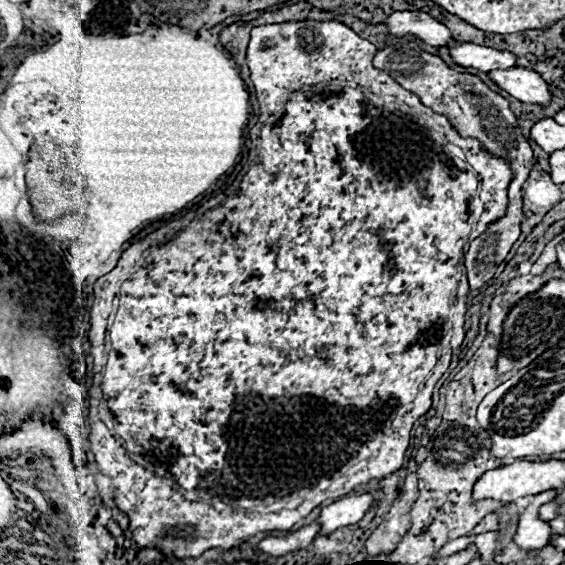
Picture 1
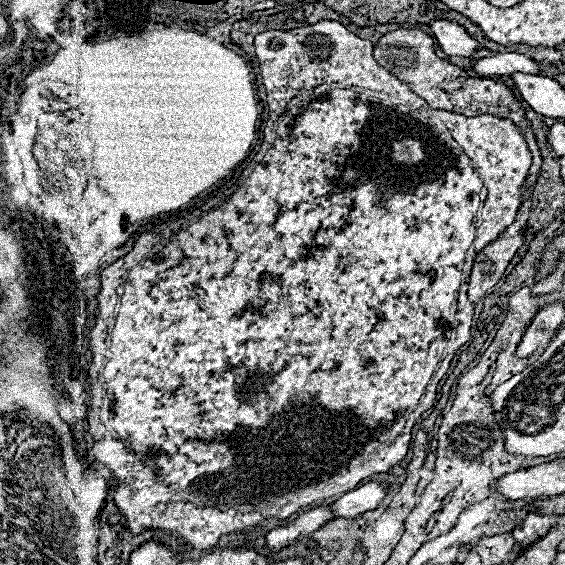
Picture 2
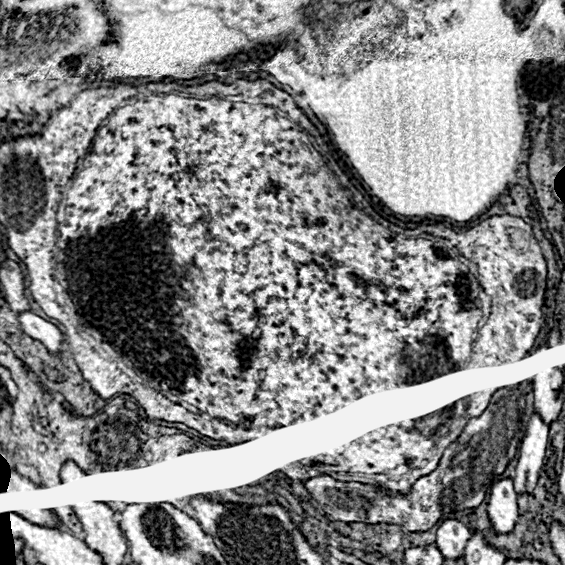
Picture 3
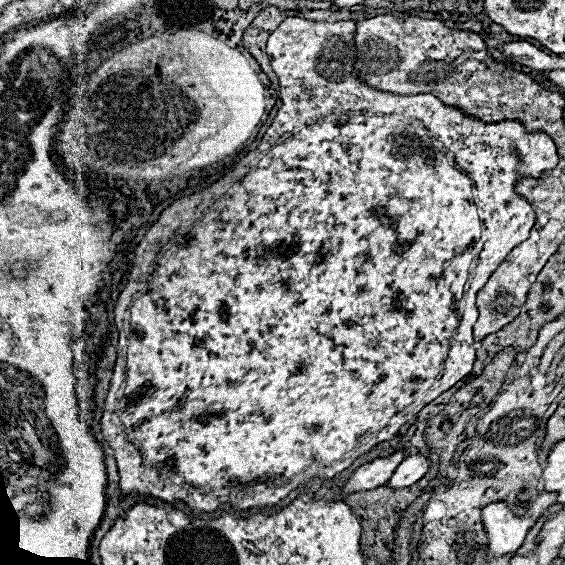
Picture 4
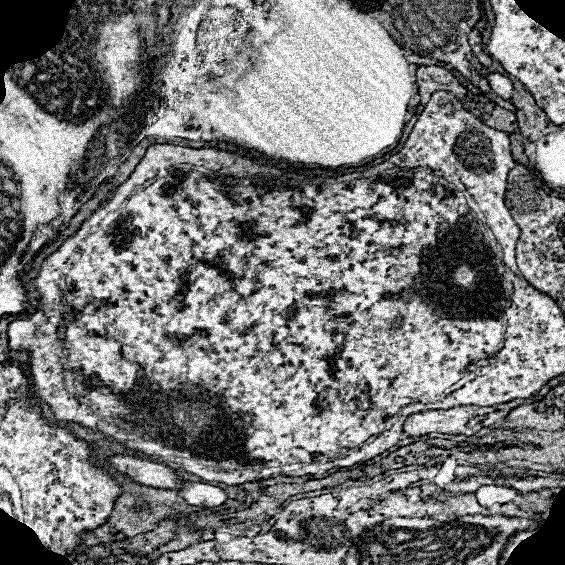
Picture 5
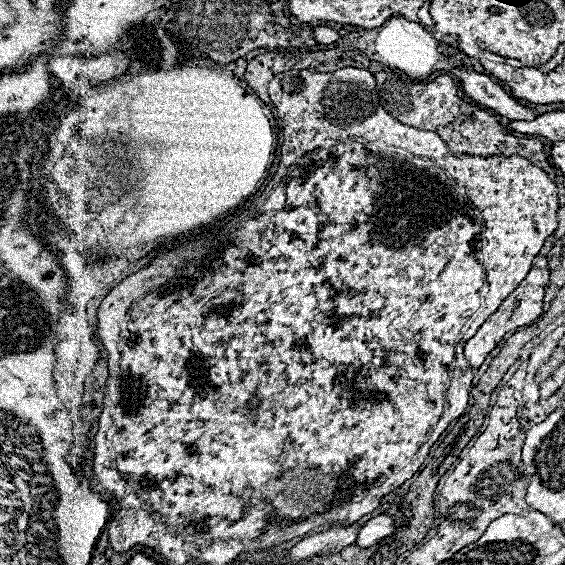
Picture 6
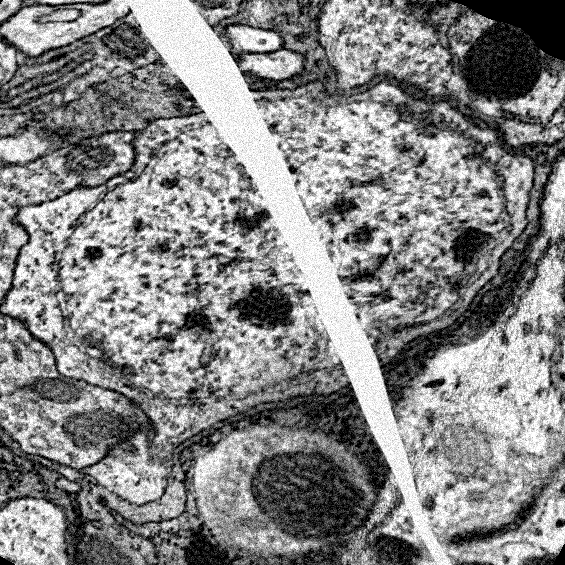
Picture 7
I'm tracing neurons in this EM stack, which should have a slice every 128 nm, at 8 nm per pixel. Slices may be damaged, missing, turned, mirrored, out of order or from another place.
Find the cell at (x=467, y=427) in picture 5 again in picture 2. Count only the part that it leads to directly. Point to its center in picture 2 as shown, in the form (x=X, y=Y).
(x=490, y=265)

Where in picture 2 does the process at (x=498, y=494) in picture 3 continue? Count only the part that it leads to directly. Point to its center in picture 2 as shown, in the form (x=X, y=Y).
(x=546, y=96)

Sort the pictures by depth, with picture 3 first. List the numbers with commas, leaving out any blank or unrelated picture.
3, 1, 2, 5, 6, 4, 7

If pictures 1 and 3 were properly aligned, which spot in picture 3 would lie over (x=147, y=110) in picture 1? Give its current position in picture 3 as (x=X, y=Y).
(x=444, y=127)

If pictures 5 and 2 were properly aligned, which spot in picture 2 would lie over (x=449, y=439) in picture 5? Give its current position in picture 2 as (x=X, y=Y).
(x=511, y=280)

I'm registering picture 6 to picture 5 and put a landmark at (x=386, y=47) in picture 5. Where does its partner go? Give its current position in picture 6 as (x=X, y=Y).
(x=201, y=81)

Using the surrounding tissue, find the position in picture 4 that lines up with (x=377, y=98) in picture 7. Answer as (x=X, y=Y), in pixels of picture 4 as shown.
(x=285, y=480)

